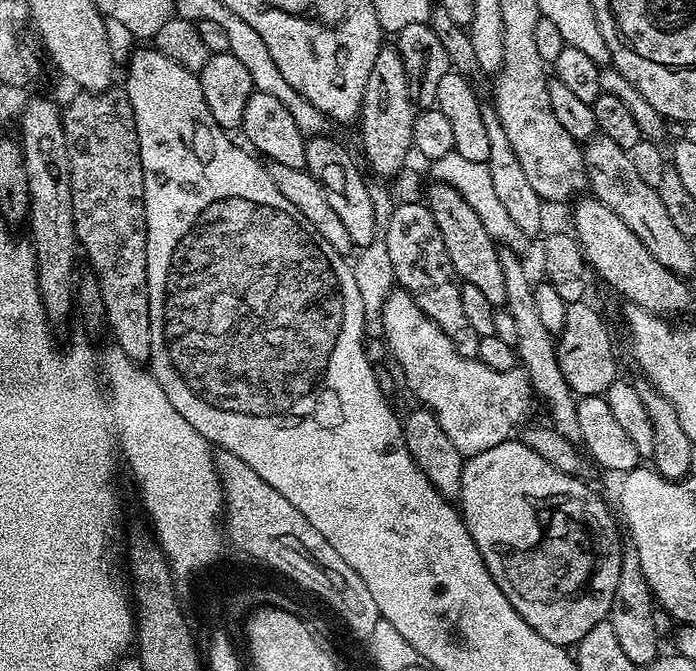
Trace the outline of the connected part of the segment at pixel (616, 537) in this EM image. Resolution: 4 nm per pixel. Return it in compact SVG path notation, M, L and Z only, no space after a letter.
M509 438L498 446L490 446L490 450L482 450L482 454L474 454L464 461L462 490L458 497L458 507L470 530L470 538L474 538L474 542L486 562L486 570L490 570L494 582L498 582L498 590L502 590L502 594L506 594L506 598L510 598L510 606L514 606L514 610L518 610L518 614L522 618L526 618L526 622L530 626L534 626L534 630L538 630L538 634L542 634L542 638L546 638L546 642L551 644L565 646L579 644L582 638L586 638L586 633L589 630L594 630L594 626L607 621L608 611L614 602L614 590L618 590L618 574L622 570L625 545L620 544L620 532L616 529L617 517L614 512L614 517L612 517L607 502L590 485L592 484L585 482L579 476L562 474L562 470L554 470L554 466L550 466L550 462L546 462L546 458L534 454L534 450L530 450L530 446L520 443L516 438Z

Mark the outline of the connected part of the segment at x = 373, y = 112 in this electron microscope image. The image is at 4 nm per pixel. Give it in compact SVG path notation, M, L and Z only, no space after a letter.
M381 46L370 78L366 81L366 94L362 94L362 106L358 117L360 144L368 164L380 178L392 178L407 165L408 152L413 151L412 131L417 107L410 98L410 82L406 82L406 66L402 66L402 54L395 46Z

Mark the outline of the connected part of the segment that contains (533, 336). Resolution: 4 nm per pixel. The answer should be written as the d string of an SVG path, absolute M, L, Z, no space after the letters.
M507 246L501 247L498 254L498 262L502 262L502 274L506 274L506 309L518 326L520 340L515 346L516 354L524 373L530 378L533 393L538 397L539 403L541 400L548 407L548 412L552 415L551 427L556 428L558 434L576 442L580 438L576 413L577 397L559 369L559 358L556 356L557 341L554 339L554 333L546 330L542 318L538 315L538 305L534 302L534 280L528 277L528 272L520 261L520 254L517 249Z

